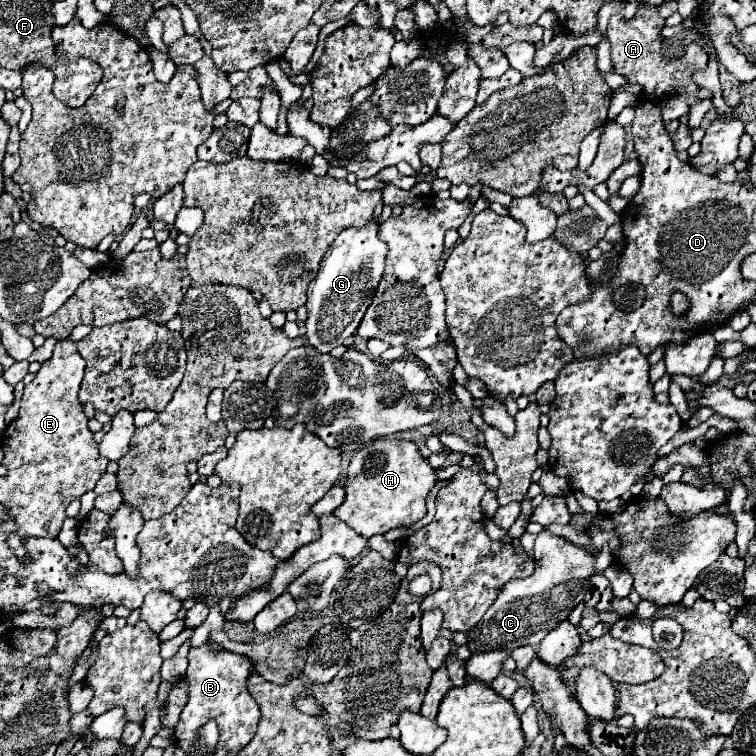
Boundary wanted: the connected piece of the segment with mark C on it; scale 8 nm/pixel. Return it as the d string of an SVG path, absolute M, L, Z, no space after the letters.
M541 531L535 541L535 561L537 569L523 579L513 579L505 584L495 605L479 621L477 629L471 629L467 647L473 653L481 651L513 651L521 645L537 645L541 639L553 631L569 613L583 601L589 591L589 579L597 573L595 555L579 545L573 545L565 537L553 535L551 531Z

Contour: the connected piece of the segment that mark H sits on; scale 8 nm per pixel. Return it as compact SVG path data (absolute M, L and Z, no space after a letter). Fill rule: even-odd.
M377 439L359 449L347 469L345 501L333 511L355 533L365 539L387 533L395 527L407 527L427 515L425 499L435 487L437 477L427 459L421 457L415 443L397 439Z

